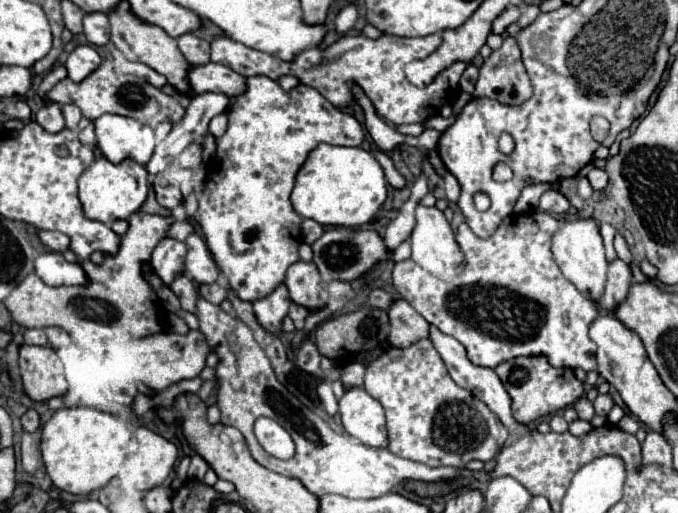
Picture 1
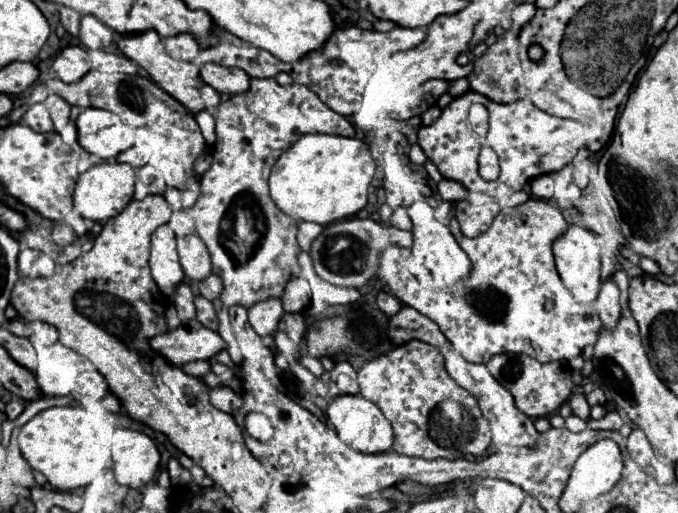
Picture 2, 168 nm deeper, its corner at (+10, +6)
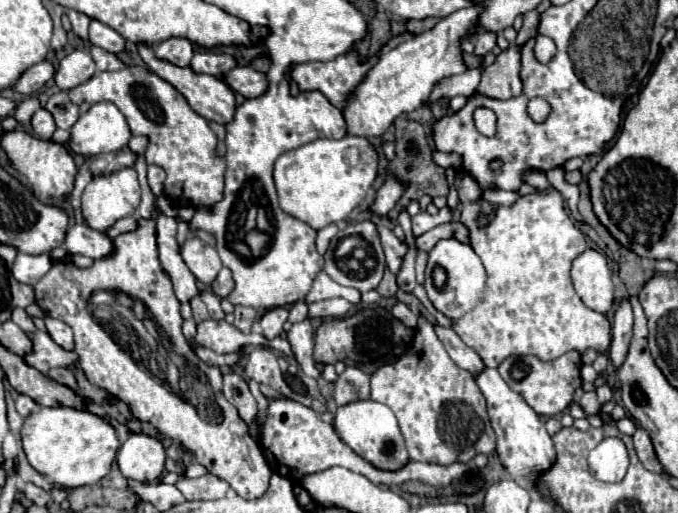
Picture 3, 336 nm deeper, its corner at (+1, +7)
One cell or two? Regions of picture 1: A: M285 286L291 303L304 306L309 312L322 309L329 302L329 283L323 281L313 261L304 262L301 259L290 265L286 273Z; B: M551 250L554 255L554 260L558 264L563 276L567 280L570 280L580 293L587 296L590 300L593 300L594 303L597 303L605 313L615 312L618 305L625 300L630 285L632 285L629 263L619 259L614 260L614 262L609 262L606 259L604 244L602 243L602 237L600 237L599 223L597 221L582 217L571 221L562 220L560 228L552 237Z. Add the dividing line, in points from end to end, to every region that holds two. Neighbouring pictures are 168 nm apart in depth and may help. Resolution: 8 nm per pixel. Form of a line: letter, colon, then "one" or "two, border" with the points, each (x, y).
A: one
B: two, border (609, 262), (603, 293), (598, 303)

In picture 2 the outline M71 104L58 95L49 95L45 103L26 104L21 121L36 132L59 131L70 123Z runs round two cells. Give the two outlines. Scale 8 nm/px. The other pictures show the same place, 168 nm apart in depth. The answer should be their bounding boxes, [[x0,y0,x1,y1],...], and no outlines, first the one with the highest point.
[[45,94,71,131],[21,103,55,132]]

